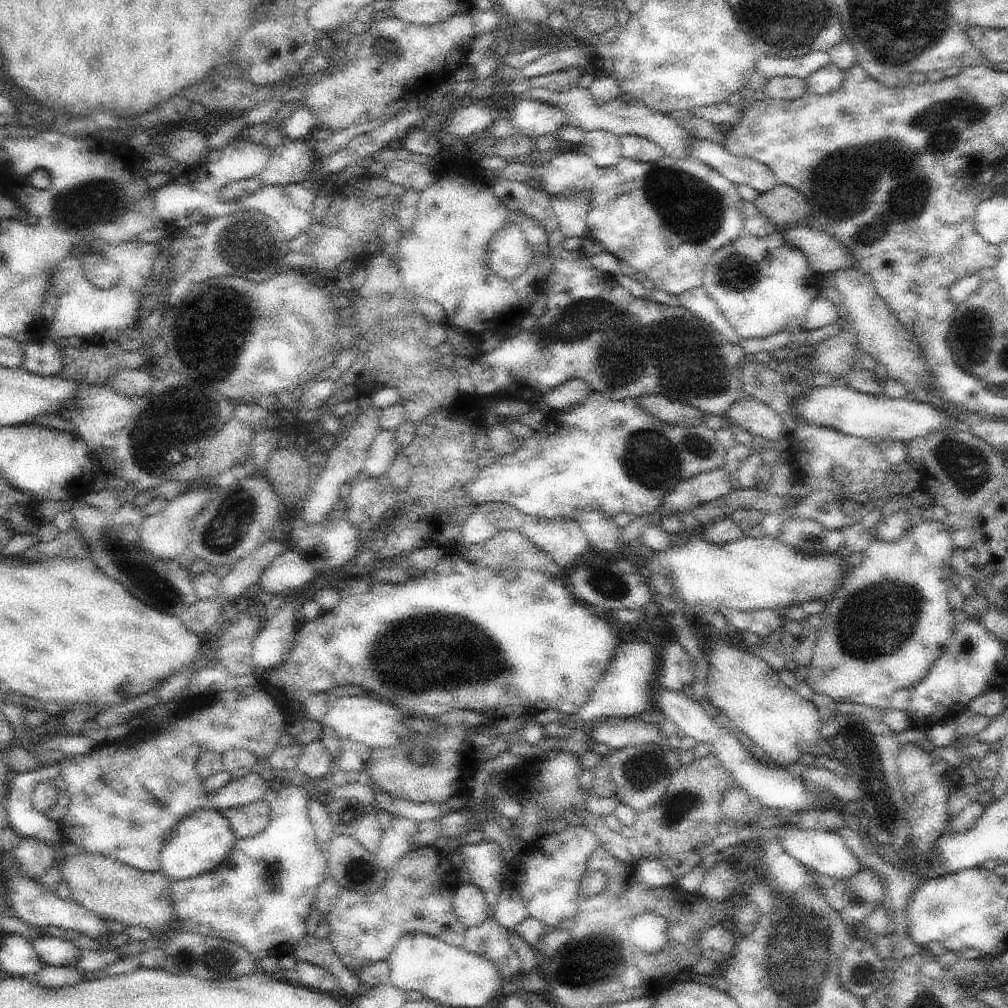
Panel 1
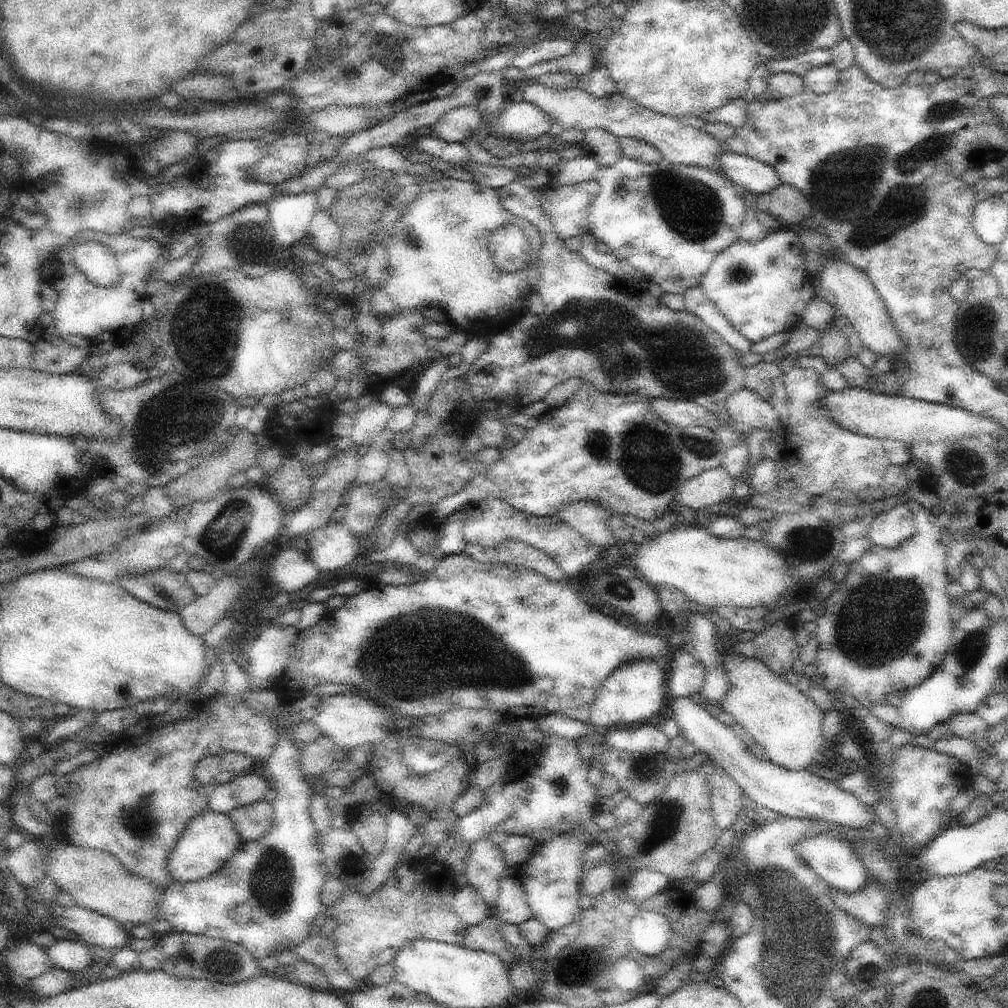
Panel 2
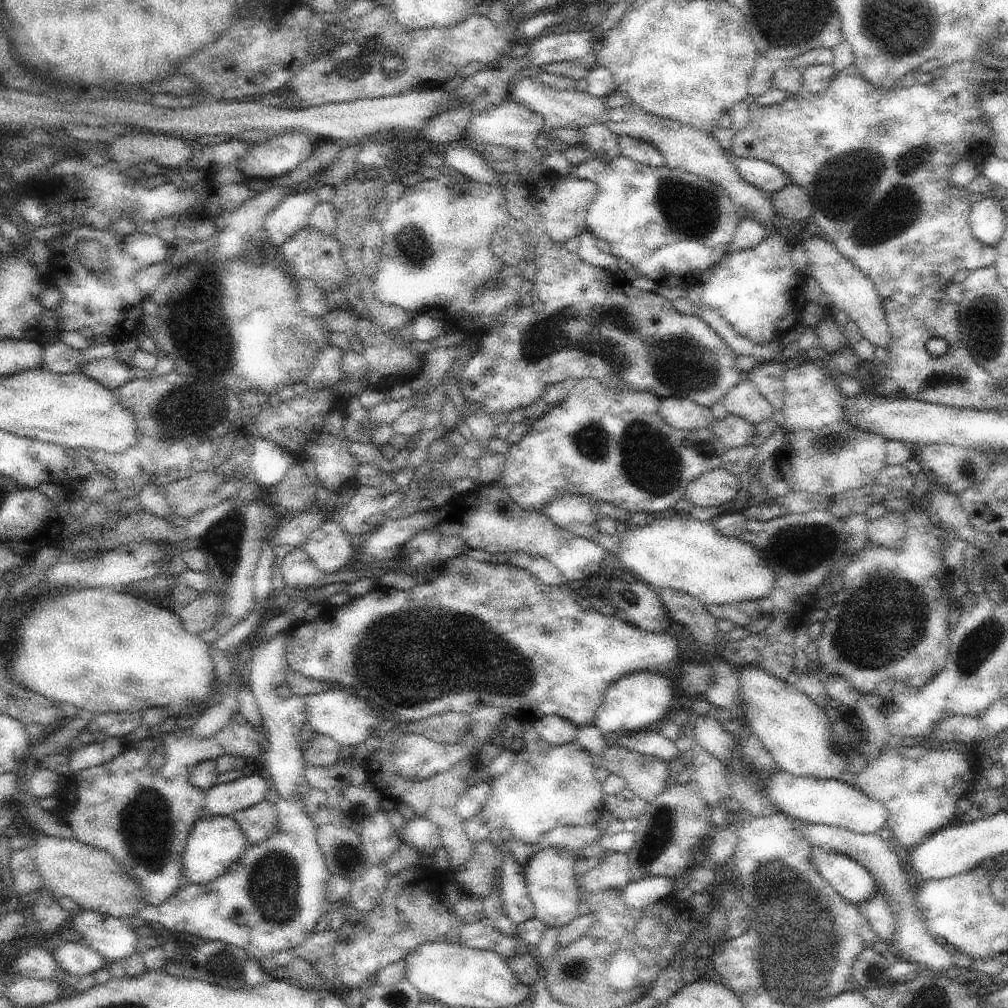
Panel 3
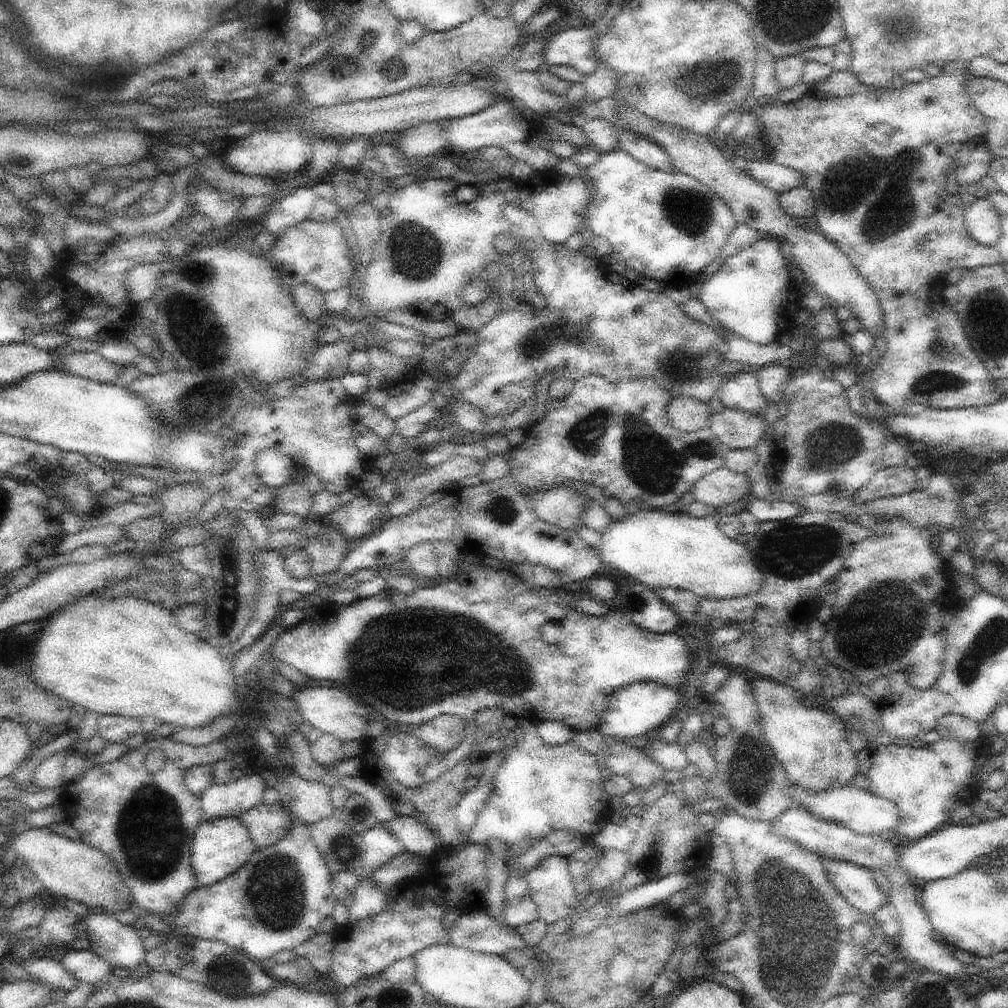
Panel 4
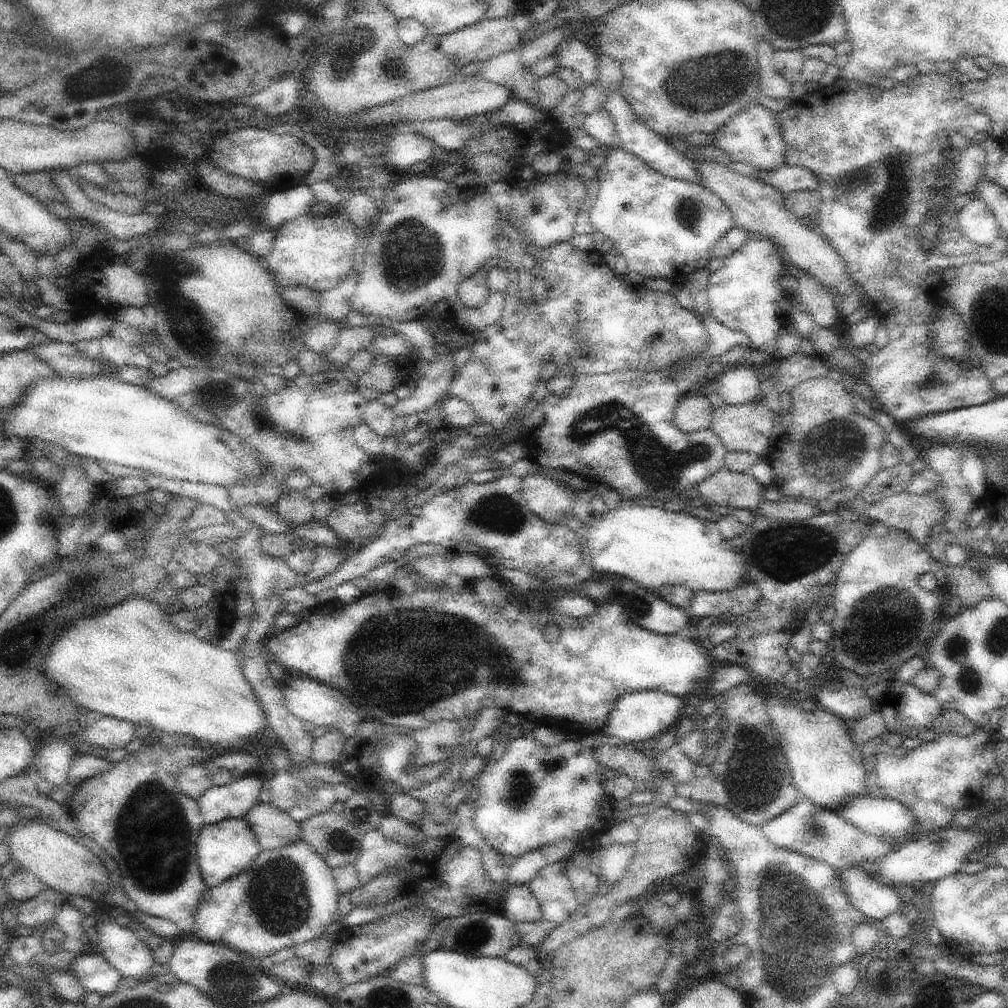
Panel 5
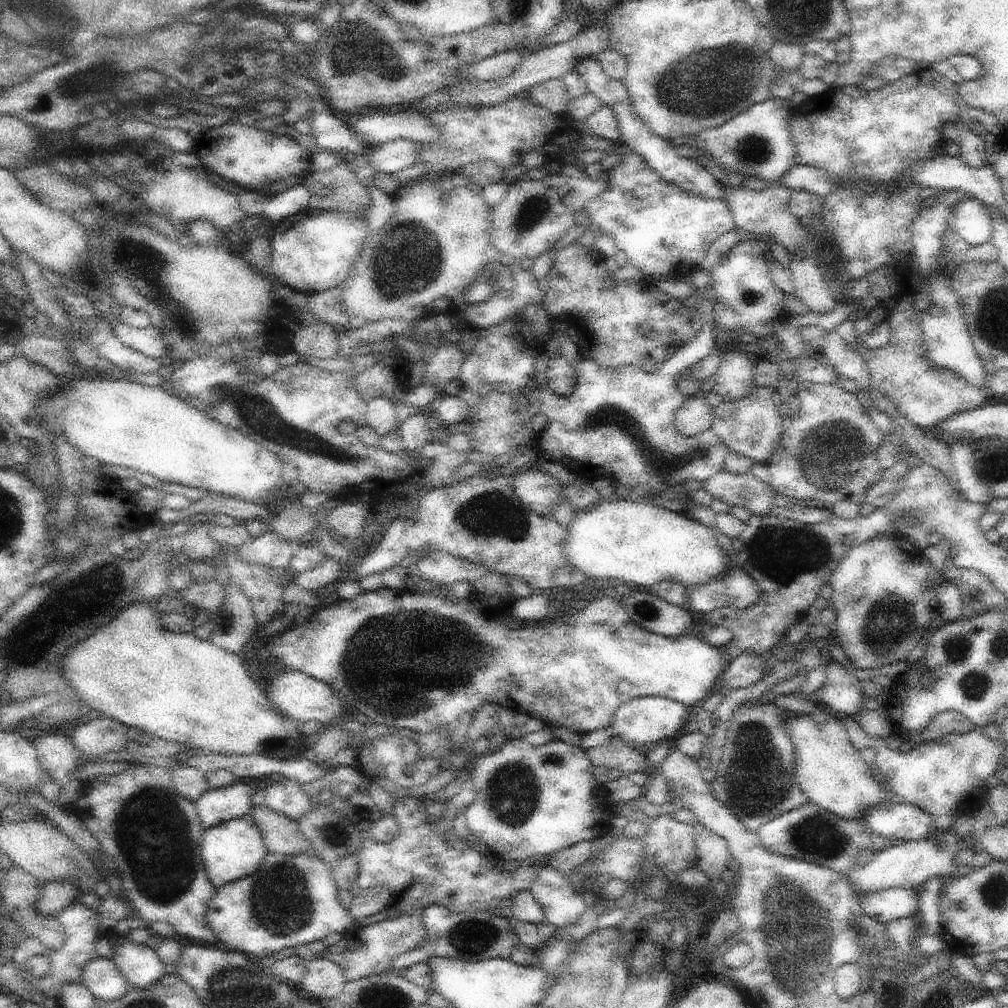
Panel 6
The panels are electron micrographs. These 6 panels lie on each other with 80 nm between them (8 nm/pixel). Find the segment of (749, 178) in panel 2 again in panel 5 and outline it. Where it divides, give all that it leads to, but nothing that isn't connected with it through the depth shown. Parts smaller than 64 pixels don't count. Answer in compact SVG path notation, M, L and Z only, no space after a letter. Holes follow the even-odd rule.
M782 163L776 169L758 171L759 179L780 191L784 197L802 189L818 190L817 176L810 169Z

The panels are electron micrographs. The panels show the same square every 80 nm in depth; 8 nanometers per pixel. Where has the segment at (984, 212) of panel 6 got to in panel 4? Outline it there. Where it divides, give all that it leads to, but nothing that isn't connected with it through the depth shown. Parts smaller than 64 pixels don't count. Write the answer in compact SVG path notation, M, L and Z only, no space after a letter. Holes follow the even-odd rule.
M981 194L980 198L966 209L965 223L970 236L976 242L991 247L998 246L1002 236L1001 214L988 196Z

